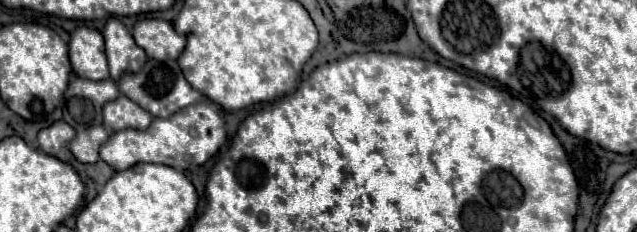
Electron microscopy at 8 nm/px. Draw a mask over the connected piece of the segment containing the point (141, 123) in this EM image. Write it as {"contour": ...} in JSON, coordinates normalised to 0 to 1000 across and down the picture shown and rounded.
{"contour":[[[193,405],[162,457],[162,509],[165,509],[165,534],[171,534],[181,569],[196,552],[228,560],[240,517],[240,500],[231,474],[218,466],[218,448],[212,448],[209,431],[199,431],[199,414]]]}

